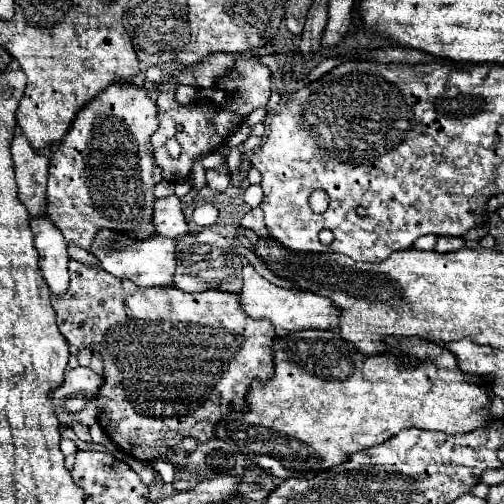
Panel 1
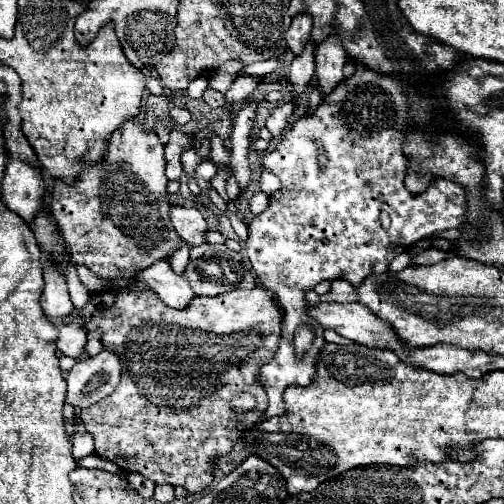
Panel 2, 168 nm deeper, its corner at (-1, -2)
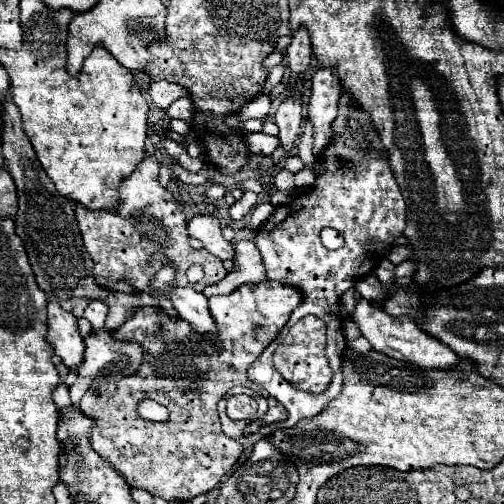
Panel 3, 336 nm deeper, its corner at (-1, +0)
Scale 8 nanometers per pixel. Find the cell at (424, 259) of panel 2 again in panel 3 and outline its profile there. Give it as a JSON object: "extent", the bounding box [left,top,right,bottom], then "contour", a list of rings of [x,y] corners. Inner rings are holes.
{"extent":[396,261,416,287],"contour":[[[404,261],[396,267],[396,287],[400,285],[410,285],[414,279],[414,271],[416,271],[416,263],[412,261]]]}

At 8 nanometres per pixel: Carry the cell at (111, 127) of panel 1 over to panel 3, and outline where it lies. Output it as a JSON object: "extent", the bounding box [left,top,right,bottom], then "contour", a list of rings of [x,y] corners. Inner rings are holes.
{"extent":[74,153,226,293],"contour":[[[146,153],[136,169],[124,177],[118,187],[118,211],[88,211],[80,203],[74,203],[78,229],[82,233],[86,251],[94,261],[94,279],[104,289],[148,293],[150,279],[166,261],[174,261],[178,265],[178,277],[174,281],[178,287],[184,287],[184,275],[192,265],[202,265],[206,275],[196,285],[198,291],[210,283],[220,281],[226,275],[226,269],[218,257],[210,255],[206,249],[196,251],[188,245],[186,215],[182,213],[180,203],[158,183],[158,171],[160,161],[154,155]]]}

